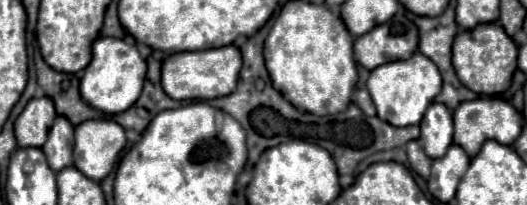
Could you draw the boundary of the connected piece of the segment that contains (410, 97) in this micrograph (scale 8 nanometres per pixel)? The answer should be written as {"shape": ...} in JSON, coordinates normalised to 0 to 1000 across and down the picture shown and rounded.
{"shape":[[[787,249],[769,298],[742,298],[742,307],[731,307],[708,337],[696,385],[696,434],[715,522],[719,580],[750,620],[772,620],[772,610],[791,610],[803,580],[806,532],[818,512],[825,463],[837,444],[837,366],[825,307],[818,307],[818,288]]]}

